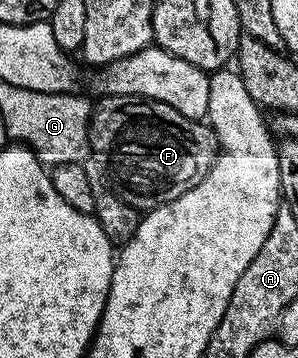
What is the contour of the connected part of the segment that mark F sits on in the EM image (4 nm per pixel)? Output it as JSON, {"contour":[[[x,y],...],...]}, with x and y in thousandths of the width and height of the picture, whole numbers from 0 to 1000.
{"contour":[[[352,265],[312,288],[312,324],[299,332],[299,419],[352,486],[366,522],[463,595],[513,589],[534,573],[587,561],[587,550],[614,550],[614,539],[695,494],[735,430],[728,374],[698,341],[631,332],[587,316],[574,293],[547,293],[517,277],[470,277],[460,265]]]}

